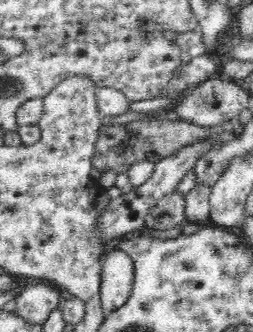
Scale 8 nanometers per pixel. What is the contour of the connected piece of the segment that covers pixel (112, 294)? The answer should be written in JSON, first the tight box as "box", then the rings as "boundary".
{"box":[100,249,135,316],"boundary":[[[109,249],[103,260],[101,277],[100,296],[106,316],[129,299],[135,280],[132,257],[123,250]]]}

